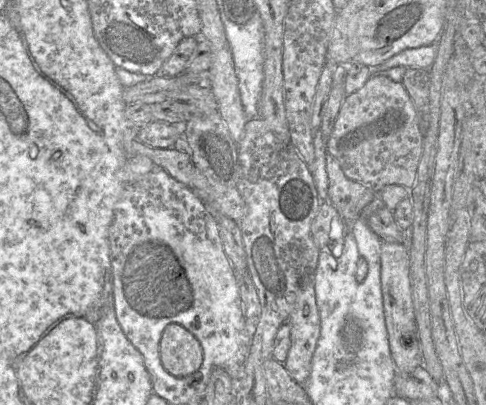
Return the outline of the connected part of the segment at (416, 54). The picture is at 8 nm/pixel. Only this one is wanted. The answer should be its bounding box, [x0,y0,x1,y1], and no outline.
[370,37,440,74]

